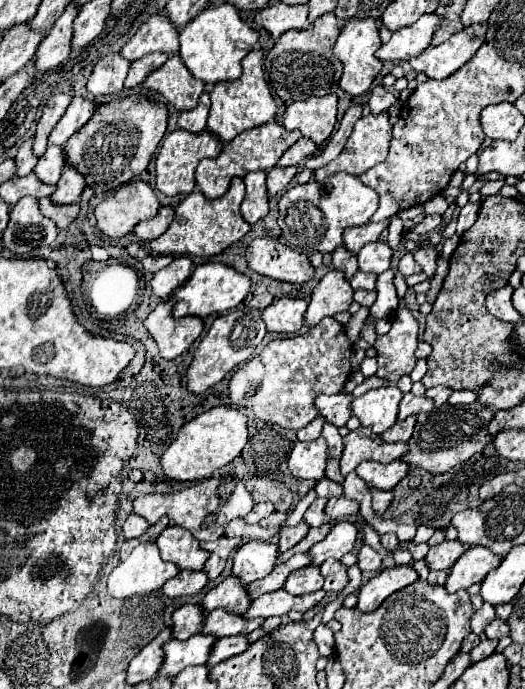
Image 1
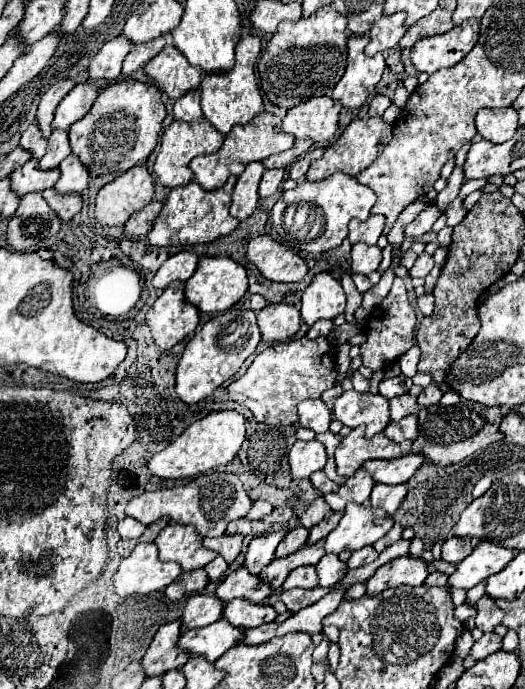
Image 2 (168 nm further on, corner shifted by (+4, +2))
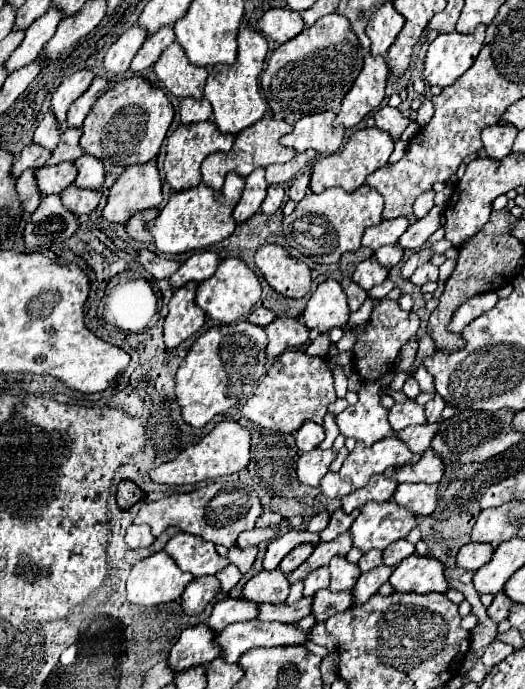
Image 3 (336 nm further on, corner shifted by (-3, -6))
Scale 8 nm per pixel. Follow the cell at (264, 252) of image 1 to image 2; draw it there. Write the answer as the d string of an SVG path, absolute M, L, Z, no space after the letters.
M257 236L249 242L247 260L273 282L301 282L307 274L305 260L269 236Z

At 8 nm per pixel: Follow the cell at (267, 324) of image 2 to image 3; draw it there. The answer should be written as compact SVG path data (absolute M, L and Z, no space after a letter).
M276 318L264 330L268 334L268 358L278 358L284 350L302 346L308 340L308 328L296 318Z

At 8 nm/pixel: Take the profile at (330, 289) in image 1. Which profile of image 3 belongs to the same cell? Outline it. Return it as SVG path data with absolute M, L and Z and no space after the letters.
M336 280L322 282L310 296L302 318L304 324L318 334L332 328L346 328L350 318L350 306L342 286Z

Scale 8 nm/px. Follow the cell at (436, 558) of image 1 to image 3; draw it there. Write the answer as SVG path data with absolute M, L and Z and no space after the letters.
M470 542L470 544L466 544L466 546L462 546L458 550L456 566L458 568L464 568L464 570L470 570L470 572L476 572L480 566L484 566L486 562L490 562L492 552L494 552L494 546L492 544Z

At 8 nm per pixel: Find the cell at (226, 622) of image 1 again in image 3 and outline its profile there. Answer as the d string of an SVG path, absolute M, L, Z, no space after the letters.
M300 598L296 604L258 604L258 620L262 622L282 622L282 624L294 624L300 618L308 616L308 606L312 604L312 598Z

